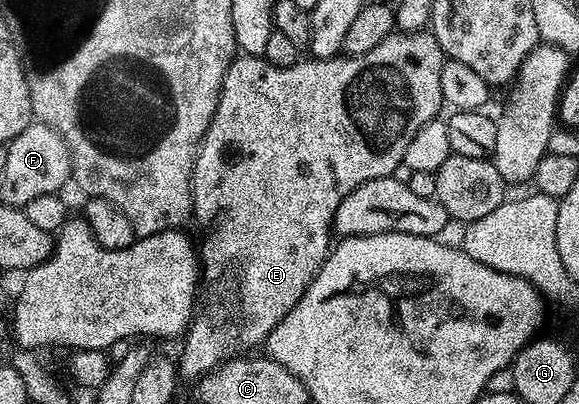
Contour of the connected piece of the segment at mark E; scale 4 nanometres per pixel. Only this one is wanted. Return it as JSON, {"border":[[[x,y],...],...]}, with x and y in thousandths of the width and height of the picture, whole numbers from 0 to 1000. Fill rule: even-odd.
{"border":[[[682,79],[670,87],[663,99],[656,99],[656,109],[649,109],[649,119],[642,119],[642,129],[629,129],[627,134],[615,134],[610,139],[579,139],[575,144],[542,144],[541,149],[516,149],[511,158],[504,158],[497,168],[484,168],[470,161],[468,153],[459,151],[453,139],[411,139],[404,146],[390,193],[385,198],[383,223],[377,233],[377,265],[366,287],[366,307],[359,317],[359,327],[349,342],[349,359],[342,364],[342,384],[335,399],[335,428],[328,436],[328,473],[335,488],[335,515],[332,522],[333,547],[344,550],[349,559],[364,559],[366,567],[358,574],[356,592],[351,594],[349,609],[345,599],[345,678],[351,691],[356,688],[363,698],[377,698],[390,678],[390,658],[399,658],[401,666],[411,668],[411,790],[402,797],[397,787],[389,787],[387,780],[359,770],[358,777],[349,772],[337,775],[335,792],[328,802],[328,814],[321,819],[318,834],[313,839],[314,879],[304,886],[304,913],[316,938],[330,936],[340,941],[349,928],[371,916],[375,906],[382,906],[385,896],[416,879],[430,856],[451,859],[459,844],[459,834],[470,822],[470,812],[477,812],[477,802],[484,802],[484,792],[491,792],[491,782],[497,782],[497,772],[504,772],[504,762],[518,743],[518,733],[532,713],[532,703],[546,683],[546,673],[553,673],[553,663],[560,653],[565,629],[573,616],[573,562],[577,554],[577,527],[580,515],[587,515],[587,505],[598,485],[615,465],[622,465],[622,455],[629,455],[636,446],[649,446],[651,441],[672,441],[680,418],[687,408],[699,403],[701,379],[705,376],[705,356],[712,356],[712,337],[718,337],[718,327],[725,327],[725,317],[732,317],[732,307],[751,300],[758,290],[756,270],[765,270],[767,255],[763,250],[763,230],[760,228],[760,168],[767,151],[767,136],[760,116],[756,116],[755,99],[750,97],[748,82],[743,79]]]}

